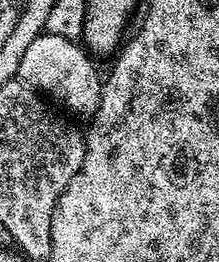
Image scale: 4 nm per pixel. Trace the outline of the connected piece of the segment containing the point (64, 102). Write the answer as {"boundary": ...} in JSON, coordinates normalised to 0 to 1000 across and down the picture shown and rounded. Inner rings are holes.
{"boundary":[[[196,122],[174,130],[155,164],[137,164],[137,179],[119,179],[100,240],[82,240],[73,294],[279,420],[315,416],[292,424],[315,435],[352,431],[356,443],[402,454],[447,424],[447,393],[475,344],[466,279],[438,267],[420,229],[425,206],[365,156],[324,156],[283,134]]]}

